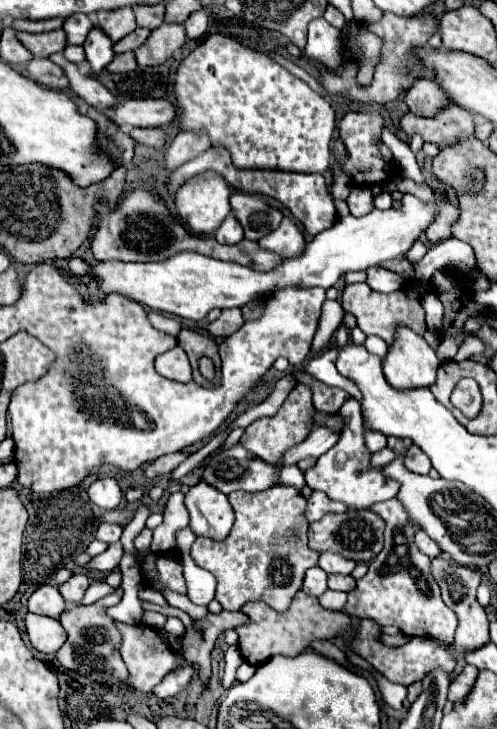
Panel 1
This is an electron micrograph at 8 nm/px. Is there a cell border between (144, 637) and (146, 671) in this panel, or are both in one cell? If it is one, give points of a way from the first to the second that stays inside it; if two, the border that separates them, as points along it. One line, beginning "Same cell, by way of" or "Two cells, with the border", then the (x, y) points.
Same cell, by way of (138, 654)

